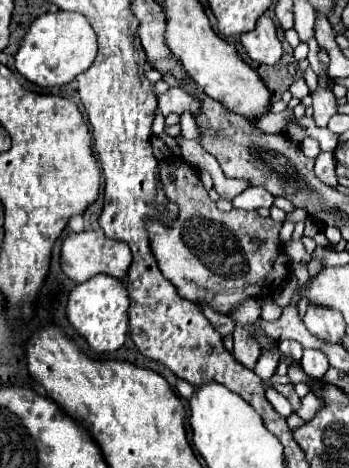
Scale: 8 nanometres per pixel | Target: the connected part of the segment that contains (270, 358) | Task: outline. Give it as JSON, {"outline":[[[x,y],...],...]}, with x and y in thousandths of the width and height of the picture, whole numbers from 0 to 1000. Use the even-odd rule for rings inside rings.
{"outline":[[[751,748],[734,782],[728,782],[728,795],[756,812],[756,816],[774,816],[791,786],[802,778],[802,761],[791,752],[774,752],[774,748]]]}

